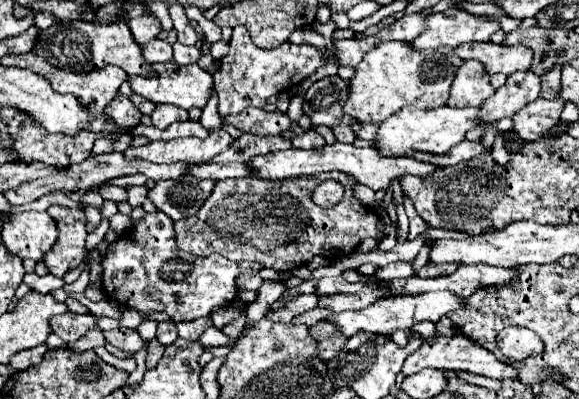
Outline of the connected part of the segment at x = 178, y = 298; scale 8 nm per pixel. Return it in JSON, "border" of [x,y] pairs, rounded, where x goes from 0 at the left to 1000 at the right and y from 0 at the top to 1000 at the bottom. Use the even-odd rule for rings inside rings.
{"border":[[[269,529],[235,554],[221,594],[211,589],[187,614],[176,644],[176,714],[190,749],[221,774],[245,784],[283,779],[301,810],[307,810],[356,794],[370,769],[397,764],[408,744],[404,694],[418,684],[442,689],[449,669],[449,659],[404,659],[373,634],[339,644],[304,624],[297,549],[280,529]]]}

